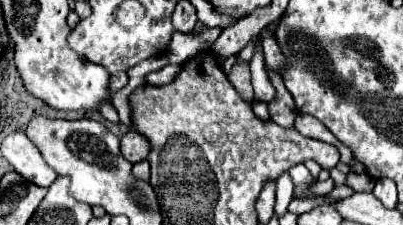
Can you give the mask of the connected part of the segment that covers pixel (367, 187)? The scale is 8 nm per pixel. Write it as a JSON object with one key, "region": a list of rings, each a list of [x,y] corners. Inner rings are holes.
{"region":[[[348,173],[345,184],[351,187],[355,192],[373,191],[375,181],[367,174]]]}

